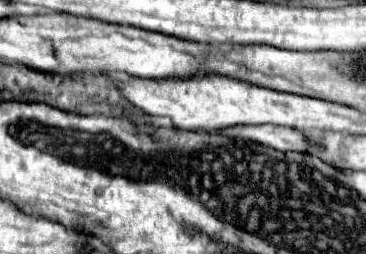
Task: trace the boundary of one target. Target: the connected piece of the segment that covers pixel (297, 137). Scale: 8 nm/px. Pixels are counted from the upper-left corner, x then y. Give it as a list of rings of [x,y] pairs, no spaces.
[[[234,125],[218,131],[232,139],[248,139],[278,151],[300,151],[304,153],[308,143],[302,131],[294,131],[290,127],[276,127],[276,125]]]

